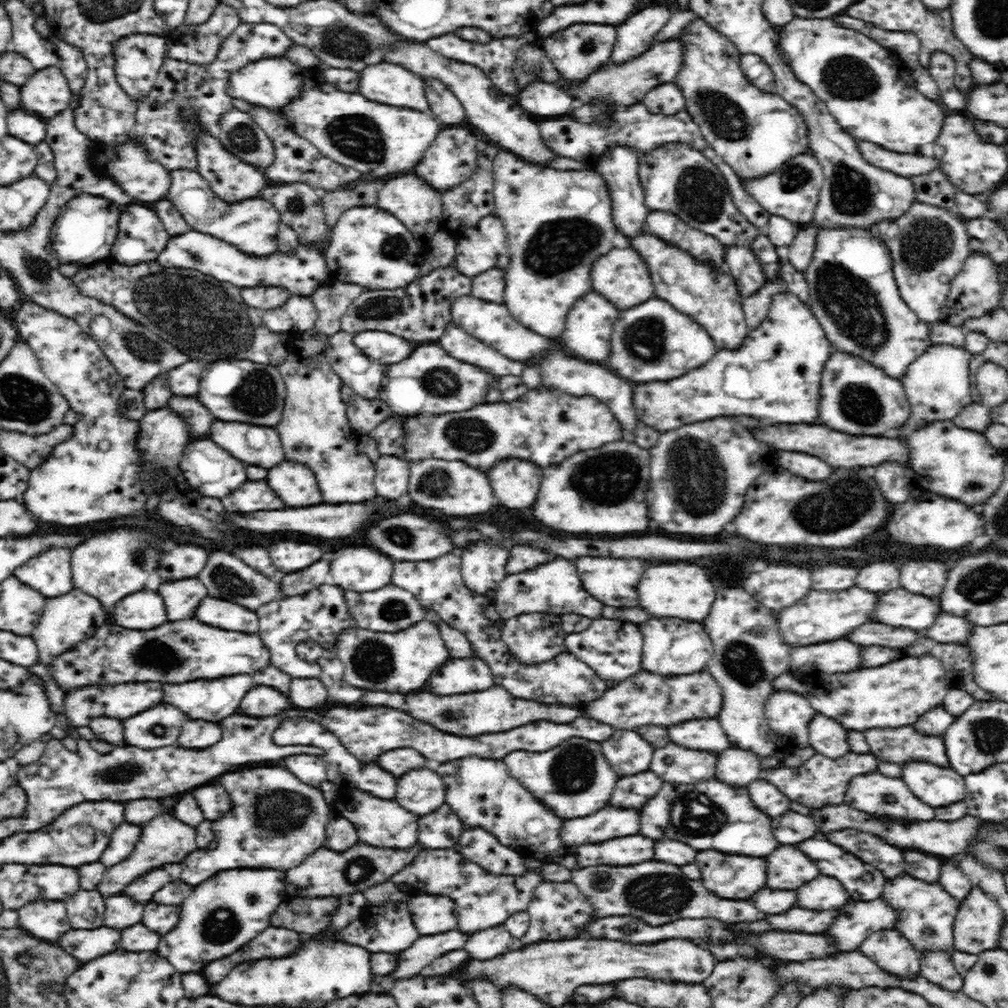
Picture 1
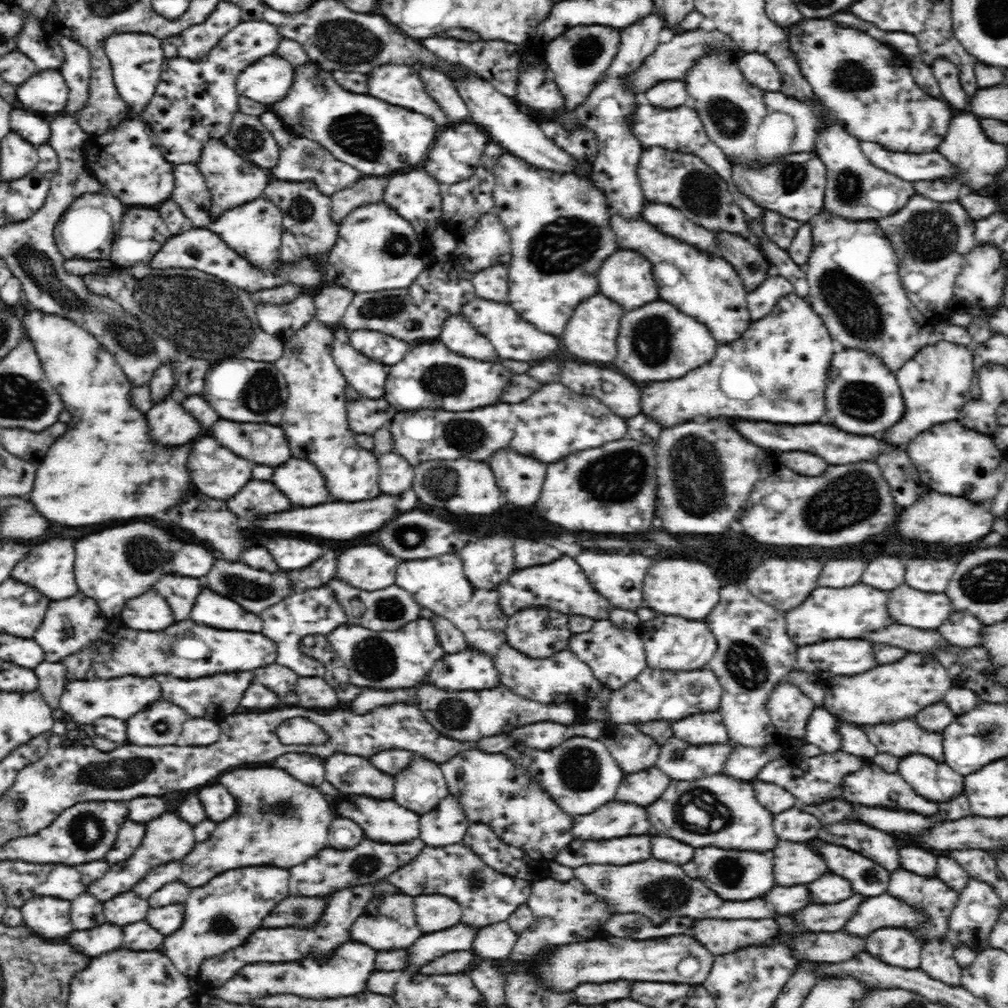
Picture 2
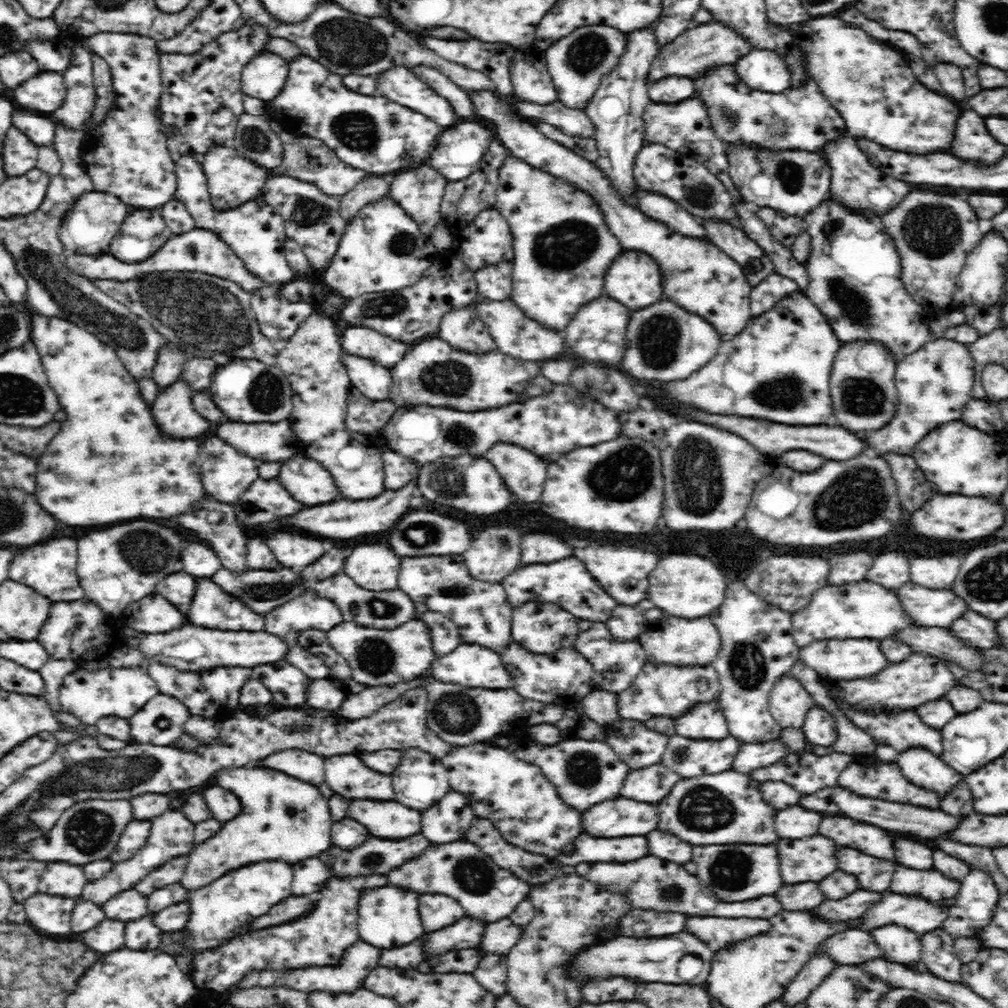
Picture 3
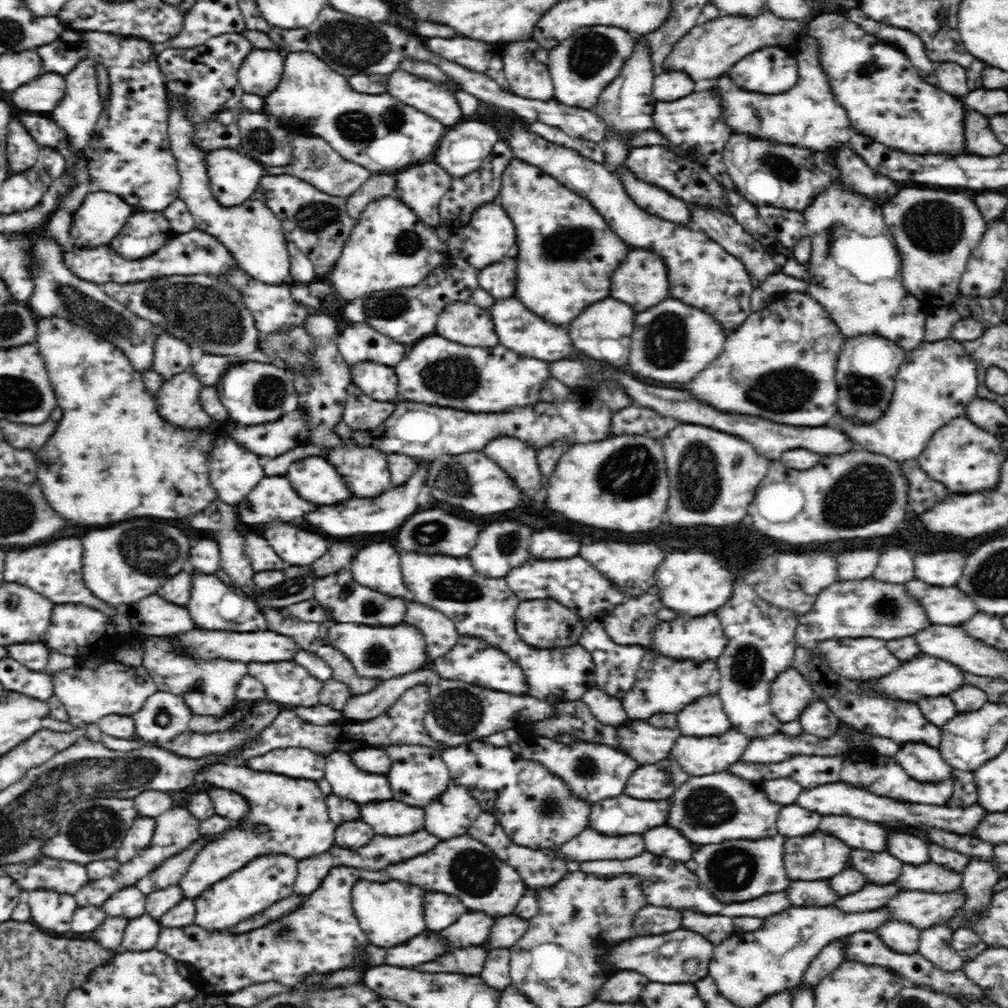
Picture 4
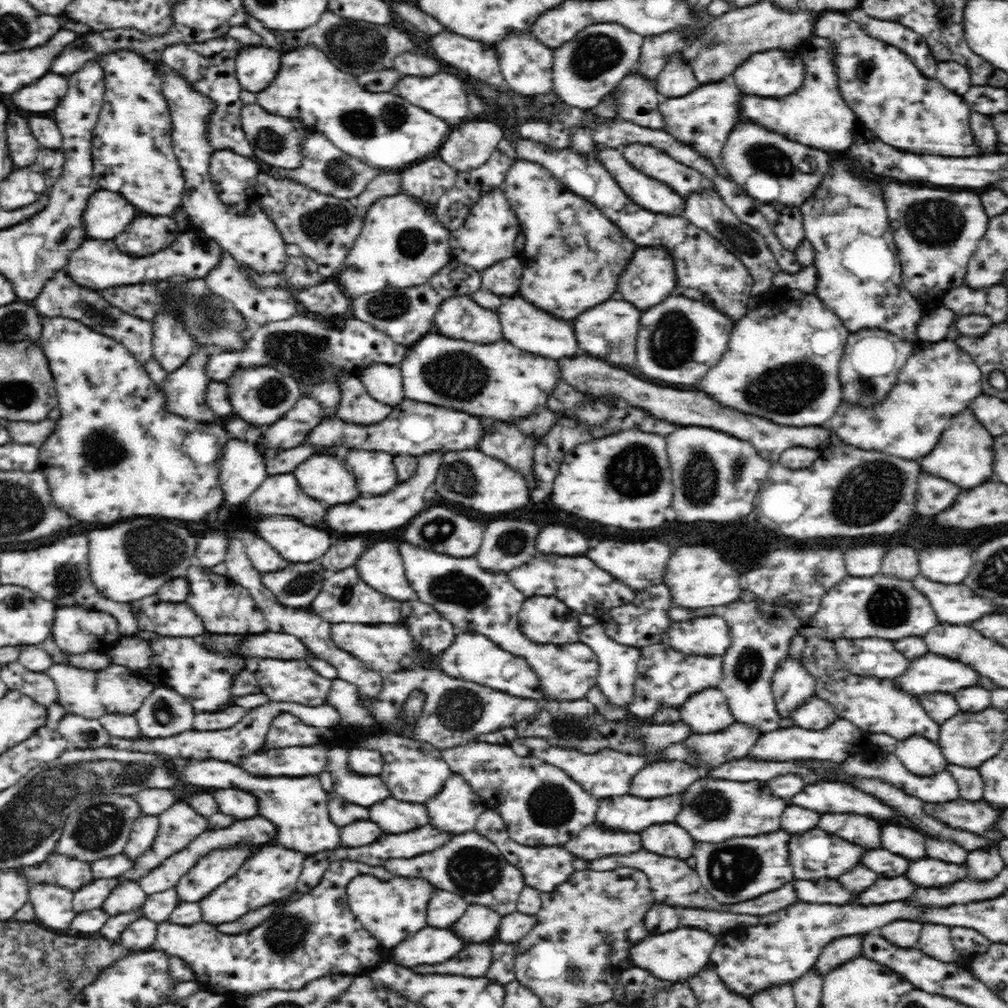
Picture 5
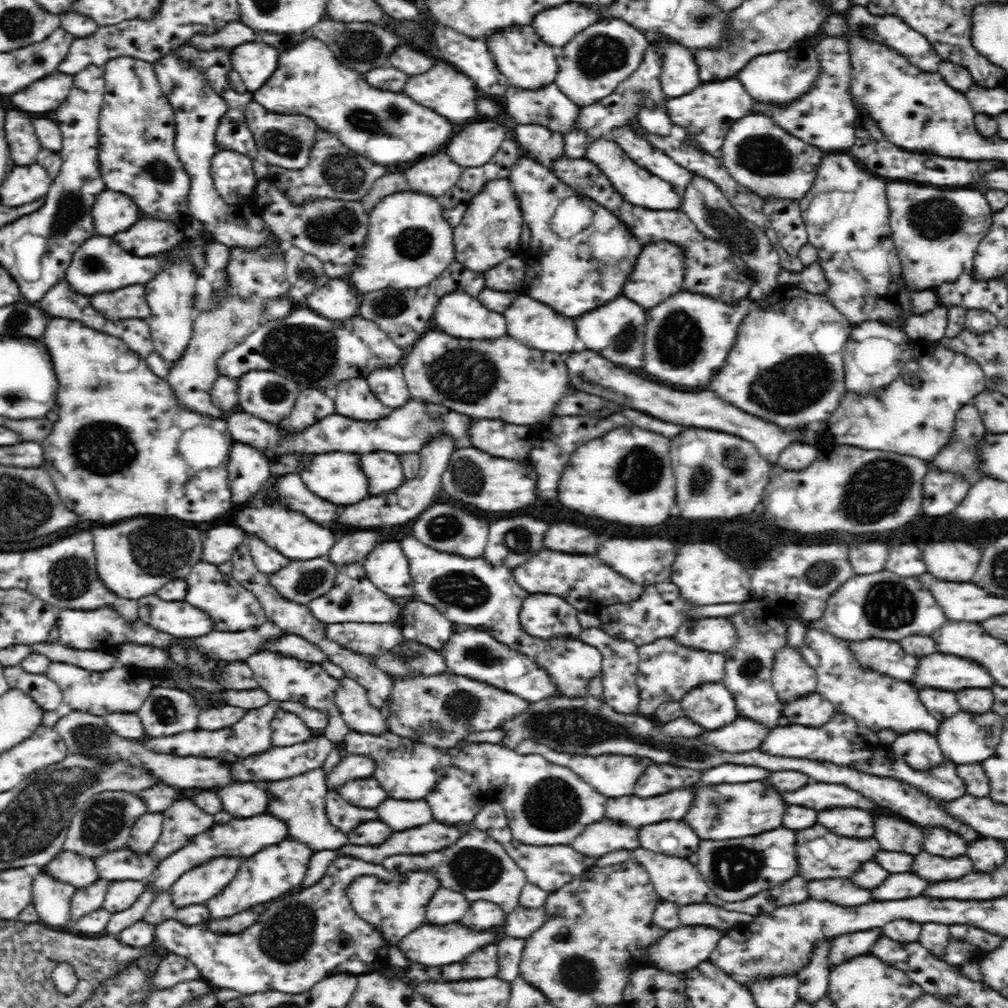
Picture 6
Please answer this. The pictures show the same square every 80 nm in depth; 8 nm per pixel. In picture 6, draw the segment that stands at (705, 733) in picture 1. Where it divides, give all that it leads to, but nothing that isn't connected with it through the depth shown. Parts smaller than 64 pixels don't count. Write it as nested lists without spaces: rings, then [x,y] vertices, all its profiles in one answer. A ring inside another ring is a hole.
[[[709,682],[690,690],[680,704],[683,716],[702,724],[706,730],[722,728],[739,717],[732,693],[721,682]]]

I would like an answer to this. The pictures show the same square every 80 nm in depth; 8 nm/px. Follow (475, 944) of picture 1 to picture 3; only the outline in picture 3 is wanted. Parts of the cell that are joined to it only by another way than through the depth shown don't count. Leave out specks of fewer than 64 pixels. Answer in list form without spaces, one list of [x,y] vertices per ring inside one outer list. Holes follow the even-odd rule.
[[[508,917],[486,926],[486,934],[480,942],[480,950],[486,954],[508,954],[510,948],[518,942],[523,928],[514,925]]]

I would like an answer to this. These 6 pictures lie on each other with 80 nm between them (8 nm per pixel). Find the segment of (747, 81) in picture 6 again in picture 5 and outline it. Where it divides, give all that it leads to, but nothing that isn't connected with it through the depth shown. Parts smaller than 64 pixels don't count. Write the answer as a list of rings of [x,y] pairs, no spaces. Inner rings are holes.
[[[773,49],[746,58],[732,72],[732,76],[735,85],[744,95],[750,94],[756,97],[778,99],[788,97],[789,94],[796,93],[801,88],[801,85],[805,82],[805,65],[801,56],[795,54],[794,51]]]

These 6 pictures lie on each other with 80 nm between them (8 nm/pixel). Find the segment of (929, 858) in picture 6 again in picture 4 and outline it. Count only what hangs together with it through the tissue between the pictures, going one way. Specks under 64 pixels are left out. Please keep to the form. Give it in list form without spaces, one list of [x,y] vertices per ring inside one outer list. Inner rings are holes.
[[[928,862],[922,866],[904,864],[902,876],[894,881],[894,884],[900,884],[899,889],[904,888],[904,891],[946,894],[960,889],[962,880],[963,874]]]

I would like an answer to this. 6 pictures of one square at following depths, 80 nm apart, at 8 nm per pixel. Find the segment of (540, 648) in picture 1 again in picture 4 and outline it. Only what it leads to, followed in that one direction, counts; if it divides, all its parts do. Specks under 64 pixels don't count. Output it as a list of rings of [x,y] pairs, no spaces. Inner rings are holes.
[[[556,600],[519,602],[515,617],[518,637],[530,646],[544,646],[544,649],[575,645],[585,629],[583,620],[572,609],[556,602]]]

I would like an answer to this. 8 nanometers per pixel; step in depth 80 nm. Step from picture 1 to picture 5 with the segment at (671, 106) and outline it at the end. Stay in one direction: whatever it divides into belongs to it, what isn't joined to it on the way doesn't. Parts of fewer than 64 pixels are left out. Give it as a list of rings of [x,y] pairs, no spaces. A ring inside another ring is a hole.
[[[679,52],[671,56],[670,62],[654,81],[654,88],[658,91],[659,96],[666,99],[686,96],[699,85],[692,67],[685,62],[684,56]]]

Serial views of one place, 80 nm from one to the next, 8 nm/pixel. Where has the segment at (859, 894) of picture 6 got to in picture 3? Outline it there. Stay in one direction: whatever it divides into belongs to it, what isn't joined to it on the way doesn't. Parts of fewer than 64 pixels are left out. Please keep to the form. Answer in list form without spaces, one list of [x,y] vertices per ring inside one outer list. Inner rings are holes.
[[[814,882],[782,886],[774,896],[780,898],[780,902],[782,902],[780,907],[784,910],[810,911],[826,901],[826,897],[820,893]]]

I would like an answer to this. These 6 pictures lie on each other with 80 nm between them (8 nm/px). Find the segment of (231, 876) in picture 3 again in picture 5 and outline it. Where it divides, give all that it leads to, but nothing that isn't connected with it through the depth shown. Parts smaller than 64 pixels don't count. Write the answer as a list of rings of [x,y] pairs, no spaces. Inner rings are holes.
[[[268,845],[260,848],[249,859],[246,859],[233,878],[222,882],[218,890],[208,894],[208,898],[204,897],[198,901],[202,911],[202,921],[214,926],[231,923],[243,917],[247,912],[290,896],[299,882],[304,858],[306,856],[302,856],[300,852],[294,852],[294,849],[289,847]]]

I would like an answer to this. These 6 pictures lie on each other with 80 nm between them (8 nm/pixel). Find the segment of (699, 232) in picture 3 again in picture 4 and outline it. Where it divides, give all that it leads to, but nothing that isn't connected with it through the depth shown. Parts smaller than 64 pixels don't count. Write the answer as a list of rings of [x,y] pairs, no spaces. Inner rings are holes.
[[[630,170],[623,172],[621,181],[626,192],[642,210],[678,225],[694,228],[691,222],[691,211],[682,199],[670,195],[662,187],[638,179]]]

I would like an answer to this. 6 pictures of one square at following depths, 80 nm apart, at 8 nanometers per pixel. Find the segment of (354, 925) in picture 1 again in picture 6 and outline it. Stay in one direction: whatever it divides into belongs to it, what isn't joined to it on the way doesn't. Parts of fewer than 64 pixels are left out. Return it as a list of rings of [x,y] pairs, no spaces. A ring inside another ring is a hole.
[[[408,872],[408,874],[396,874],[394,882],[378,882],[378,878],[358,878],[358,882],[354,882],[354,888],[352,890],[350,888],[352,886],[349,886],[348,889],[350,904],[352,904],[358,917],[376,927],[382,937],[385,938],[386,943],[398,944],[410,930],[414,930],[414,926],[426,924],[426,904],[430,902],[432,894],[440,888],[440,884],[428,872],[412,872],[412,874]]]

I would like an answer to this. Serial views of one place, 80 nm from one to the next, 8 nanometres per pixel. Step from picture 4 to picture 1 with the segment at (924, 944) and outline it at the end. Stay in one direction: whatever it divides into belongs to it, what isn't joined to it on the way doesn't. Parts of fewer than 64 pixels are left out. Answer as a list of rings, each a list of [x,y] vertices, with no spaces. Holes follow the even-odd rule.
[[[923,952],[919,963],[921,966],[919,974],[926,981],[949,991],[960,991],[963,987],[963,974],[954,966],[950,952]]]

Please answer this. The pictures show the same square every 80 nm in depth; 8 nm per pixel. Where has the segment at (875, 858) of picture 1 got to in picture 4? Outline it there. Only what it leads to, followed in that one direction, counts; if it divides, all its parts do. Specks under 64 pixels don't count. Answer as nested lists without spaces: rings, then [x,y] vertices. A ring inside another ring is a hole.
[[[824,816],[820,822],[820,830],[826,834],[834,834],[854,848],[864,848],[872,852],[886,850],[886,830],[872,822],[848,816]]]

